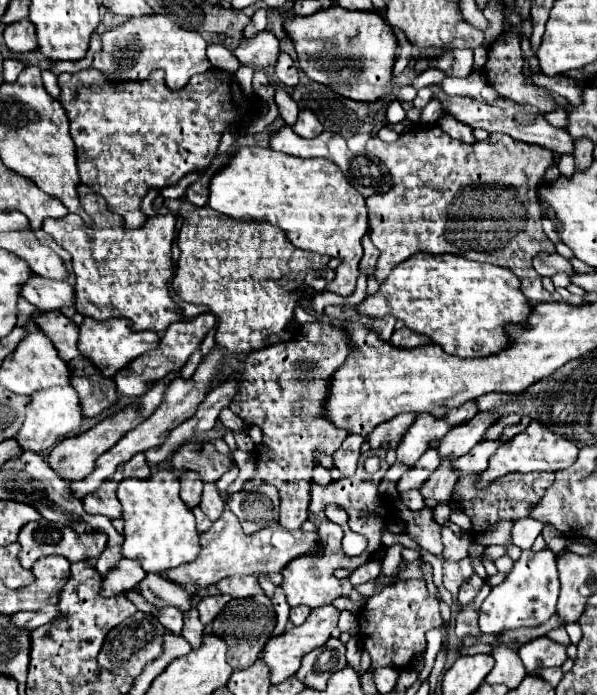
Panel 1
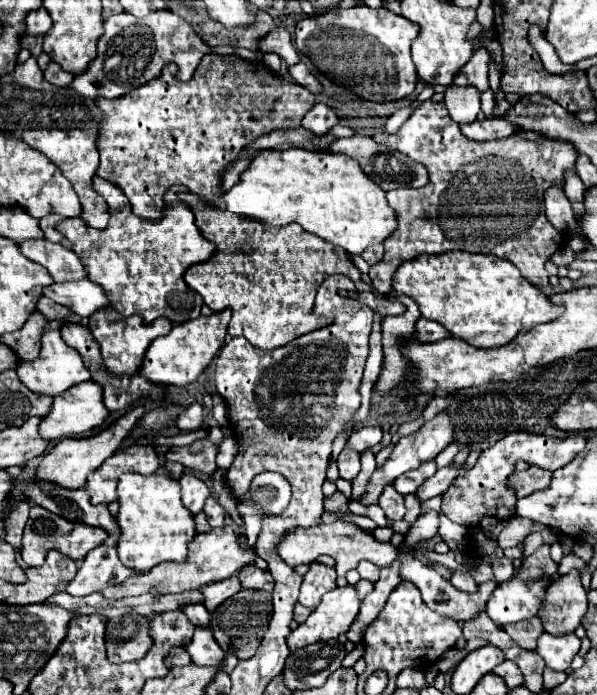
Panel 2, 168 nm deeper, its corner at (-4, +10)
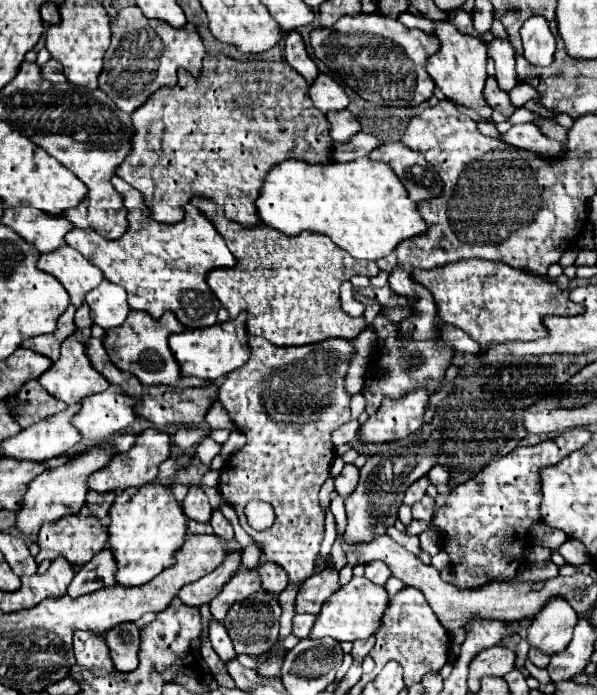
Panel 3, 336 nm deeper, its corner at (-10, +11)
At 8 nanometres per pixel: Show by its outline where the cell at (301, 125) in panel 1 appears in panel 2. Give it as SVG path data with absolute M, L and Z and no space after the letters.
M315 104L309 110L309 114L303 118L301 126L311 130L313 134L327 134L337 122L339 122L339 118L333 108L329 108L327 104Z

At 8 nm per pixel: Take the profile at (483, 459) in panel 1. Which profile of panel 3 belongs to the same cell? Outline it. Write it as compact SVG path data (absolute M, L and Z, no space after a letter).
M425 495L421 501L417 501L411 509L413 509L413 519L423 519L427 523L431 523L433 517L433 507L435 507L435 499L431 495Z

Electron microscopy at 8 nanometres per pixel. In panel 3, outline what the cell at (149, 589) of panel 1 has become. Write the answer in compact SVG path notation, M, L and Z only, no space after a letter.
M215 617L209 619L209 641L211 641L215 653L217 653L223 661L237 657L237 653L235 653L235 649L233 649L233 645L231 645L231 639L229 639L229 635L227 635L227 631L225 631L225 627L223 627Z

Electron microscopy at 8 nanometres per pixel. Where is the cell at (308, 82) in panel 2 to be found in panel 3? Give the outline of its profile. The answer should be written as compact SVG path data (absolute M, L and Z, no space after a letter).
M319 73L317 81L309 85L309 97L313 99L315 107L321 109L323 113L341 111L349 105L349 97L345 95L343 87L325 73Z

